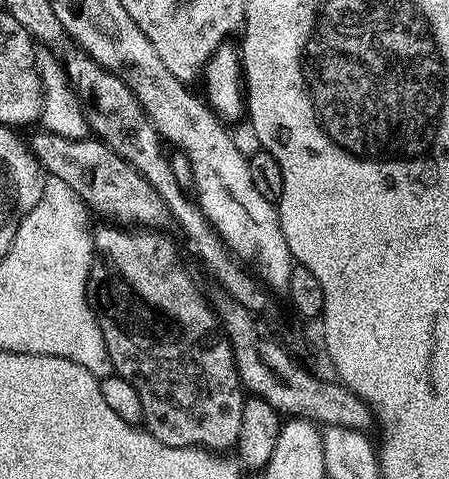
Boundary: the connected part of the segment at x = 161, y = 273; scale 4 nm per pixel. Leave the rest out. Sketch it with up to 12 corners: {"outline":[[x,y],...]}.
{"outline":[[93,229],[92,307],[141,423],[222,454],[234,350],[162,230]]}

